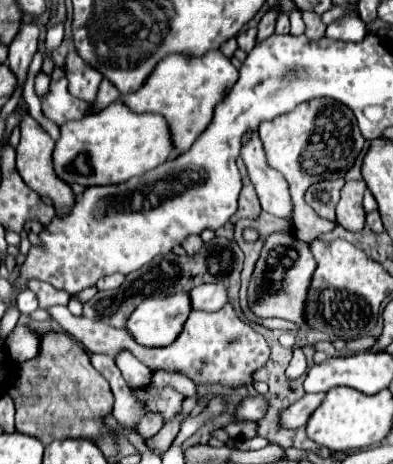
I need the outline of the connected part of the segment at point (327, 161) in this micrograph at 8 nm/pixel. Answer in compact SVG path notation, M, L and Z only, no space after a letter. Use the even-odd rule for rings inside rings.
M313 98L309 102L299 104L291 114L283 114L275 120L263 122L259 126L259 136L263 140L267 162L275 170L279 170L289 184L289 194L293 202L291 218L295 224L295 236L301 238L303 242L313 242L315 238L333 232L337 224L325 218L319 218L309 206L303 206L303 194L315 182L321 182L325 178L343 178L343 174L353 166L355 158L359 156L365 144L365 138L359 132L353 110L331 98ZM313 132L325 132L325 142L323 142L325 148L323 148L323 156L311 156L311 174L309 174L309 168L305 168L305 150L309 146L309 140L313 140Z

